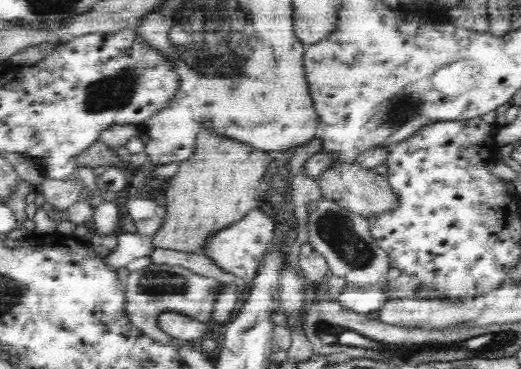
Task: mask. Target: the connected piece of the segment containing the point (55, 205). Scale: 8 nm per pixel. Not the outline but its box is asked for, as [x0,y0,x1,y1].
[37,175,85,210]

